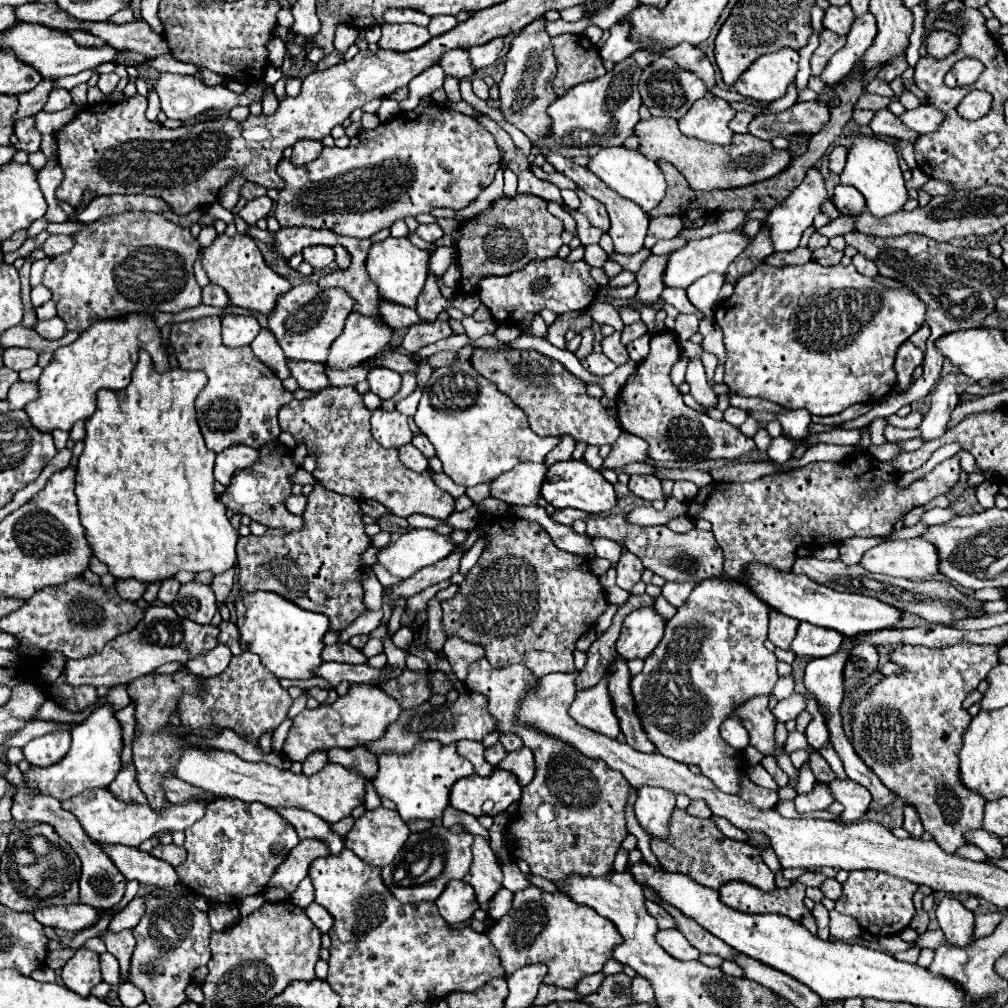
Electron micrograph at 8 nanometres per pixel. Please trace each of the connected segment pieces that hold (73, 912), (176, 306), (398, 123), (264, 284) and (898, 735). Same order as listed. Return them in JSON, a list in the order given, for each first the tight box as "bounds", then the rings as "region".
[{"bounds":[34,903,98,933],"region":[[[76,903],[76,905],[52,905],[52,907],[36,909],[34,917],[42,925],[78,933],[78,931],[88,929],[88,927],[92,927],[96,923],[98,911],[94,907],[84,905],[84,903]]]},{"bounds":[44,211,202,331],"region":[[[130,211],[122,215],[100,217],[94,223],[82,223],[80,231],[72,233],[74,247],[68,253],[54,257],[44,271],[44,287],[52,291],[58,317],[66,323],[68,331],[86,331],[94,319],[106,319],[126,313],[180,313],[202,303],[202,289],[194,279],[194,261],[200,251],[200,243],[192,237],[188,227],[180,227],[168,221],[160,213]]]},{"bounds":[274,105,502,239],"region":[[[436,105],[426,109],[416,107],[414,111],[398,113],[372,131],[360,131],[350,139],[346,149],[324,147],[320,157],[308,165],[296,167],[290,159],[282,159],[278,163],[278,175],[284,181],[284,189],[280,189],[274,217],[280,227],[330,229],[336,235],[370,239],[374,233],[388,229],[394,221],[406,219],[408,215],[416,217],[436,207],[450,207],[456,211],[466,207],[494,181],[500,165],[502,157],[494,137],[476,119]]]},{"bounds":[202,233,292,315],"region":[[[226,233],[218,235],[210,247],[202,249],[202,267],[214,285],[226,289],[232,305],[254,309],[264,315],[268,315],[274,309],[278,295],[292,289],[292,285],[284,277],[276,275],[270,267],[266,267],[264,257],[250,235],[240,233],[234,237],[228,237]]]},{"bounds":[852,643,998,853],"region":[[[964,643],[942,649],[902,645],[890,655],[890,661],[904,665],[906,673],[884,677],[872,689],[872,693],[866,695],[854,709],[852,745],[856,753],[868,767],[872,767],[872,771],[882,779],[882,783],[890,791],[894,791],[906,803],[916,807],[924,823],[924,829],[946,853],[956,853],[956,849],[968,845],[968,839],[964,839],[968,831],[982,829],[986,801],[974,791],[962,787],[958,779],[958,751],[964,745],[962,737],[972,719],[968,711],[962,709],[962,701],[970,691],[974,691],[980,685],[980,681],[986,679],[988,671],[998,665],[996,651],[998,649],[992,645],[964,645]]]}]

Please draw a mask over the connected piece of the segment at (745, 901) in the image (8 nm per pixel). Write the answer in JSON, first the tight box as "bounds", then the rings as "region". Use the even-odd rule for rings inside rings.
{"bounds":[720,881,810,921],"region":[[[732,881],[720,887],[720,901],[736,911],[746,911],[752,915],[778,913],[794,921],[802,921],[802,917],[810,913],[804,905],[804,889],[804,885],[794,881],[790,889],[774,889],[772,893],[764,893],[748,883]]]}

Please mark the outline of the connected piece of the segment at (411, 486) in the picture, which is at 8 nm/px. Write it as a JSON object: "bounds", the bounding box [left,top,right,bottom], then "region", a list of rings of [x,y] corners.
{"bounds":[280,387,454,519],"region":[[[330,387],[314,393],[310,399],[288,403],[280,409],[280,427],[290,431],[296,441],[304,441],[308,453],[314,453],[318,467],[312,473],[320,483],[340,495],[354,499],[374,499],[398,517],[422,513],[436,519],[448,519],[454,513],[454,497],[442,491],[430,471],[416,473],[404,467],[396,449],[380,447],[370,433],[370,411],[354,387]]]}

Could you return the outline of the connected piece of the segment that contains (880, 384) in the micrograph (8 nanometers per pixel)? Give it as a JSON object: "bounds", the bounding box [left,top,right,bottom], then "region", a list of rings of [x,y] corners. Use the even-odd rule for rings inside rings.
{"bounds":[714,261,926,415],"region":[[[808,261],[804,265],[790,265],[790,267],[772,267],[766,263],[760,263],[754,271],[746,273],[744,277],[738,279],[734,287],[734,295],[726,301],[720,301],[716,313],[714,313],[716,323],[724,331],[724,345],[726,345],[726,365],[724,365],[724,383],[742,397],[760,397],[772,403],[778,403],[786,409],[806,409],[810,415],[838,415],[850,405],[856,403],[878,403],[886,395],[890,395],[896,387],[896,371],[894,371],[894,357],[898,347],[914,335],[920,325],[926,321],[926,305],[922,299],[916,297],[914,291],[910,291],[904,283],[890,279],[890,277],[874,277],[868,279],[860,275],[854,265],[842,267],[822,267],[816,261]]]}

